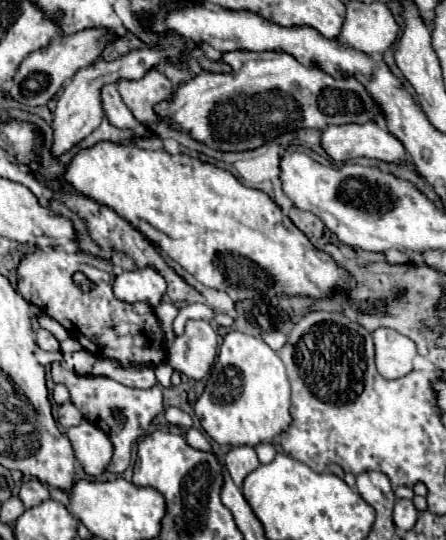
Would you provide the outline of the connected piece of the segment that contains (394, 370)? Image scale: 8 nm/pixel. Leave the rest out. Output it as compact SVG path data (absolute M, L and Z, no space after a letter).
M378 328L374 330L372 336L374 336L374 346L376 346L376 366L384 378L390 378L390 380L400 378L414 370L412 360L416 356L416 344L410 338L398 334L396 330L388 330L388 328Z

